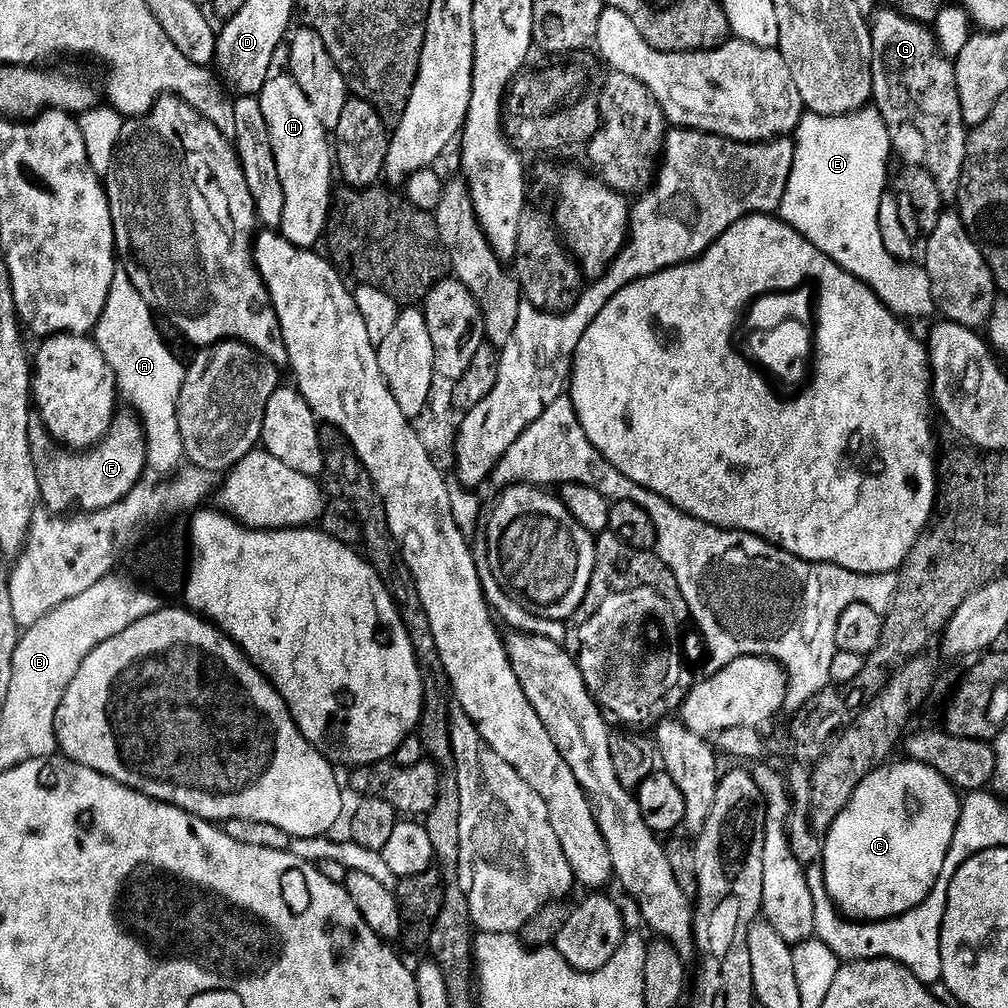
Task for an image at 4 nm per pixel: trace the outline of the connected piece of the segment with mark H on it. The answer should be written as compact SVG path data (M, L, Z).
M290 74L270 75L258 99L262 118L266 118L266 130L270 130L270 146L274 150L274 162L278 166L284 195L278 231L294 246L315 249L316 243L319 240L321 243L325 235L334 199L334 148L330 143L329 129L318 122L318 114L314 114L310 100L302 94L302 86L298 86Z

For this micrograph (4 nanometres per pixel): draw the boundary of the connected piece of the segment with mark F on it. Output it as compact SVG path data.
M125 410L112 417L107 434L96 446L71 450L57 443L46 430L38 414L31 415L27 424L30 456L38 478L40 500L53 515L69 513L74 504L83 512L97 512L122 501L146 472L148 445L144 441L144 426L139 416Z

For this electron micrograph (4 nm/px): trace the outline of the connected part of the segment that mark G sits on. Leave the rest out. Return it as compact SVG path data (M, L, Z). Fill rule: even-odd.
M885 6L876 17L871 17L872 30L872 100L888 127L893 153L901 156L905 165L925 168L938 182L945 201L952 202L960 195L960 179L966 162L969 127L962 118L962 102L958 98L956 65L940 51L935 31L903 16L891 6Z

